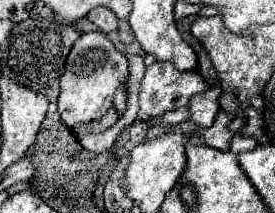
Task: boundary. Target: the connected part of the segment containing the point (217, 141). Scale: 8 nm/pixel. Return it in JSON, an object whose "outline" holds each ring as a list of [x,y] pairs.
{"outline":[[[219,110],[219,114],[215,116],[211,128],[201,128],[197,130],[197,134],[205,140],[205,144],[219,148],[219,150],[227,150],[229,148],[229,140],[233,138],[233,132],[229,132],[225,126],[229,122],[231,114],[225,110]]]}

